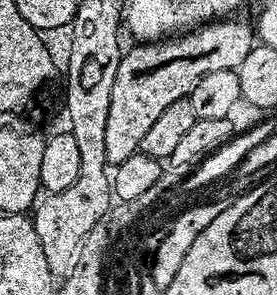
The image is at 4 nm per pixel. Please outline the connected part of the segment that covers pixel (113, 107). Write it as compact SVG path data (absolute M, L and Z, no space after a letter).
M221 18L210 24L192 29L191 32L177 34L155 42L140 42L123 53L118 66L118 78L114 78L114 91L110 98L110 114L106 118L106 158L109 165L115 166L126 162L140 147L142 137L150 131L150 125L161 117L166 106L179 100L187 100L206 74L214 74L214 70L235 70L239 68L246 54L254 47L254 28L240 18Z

